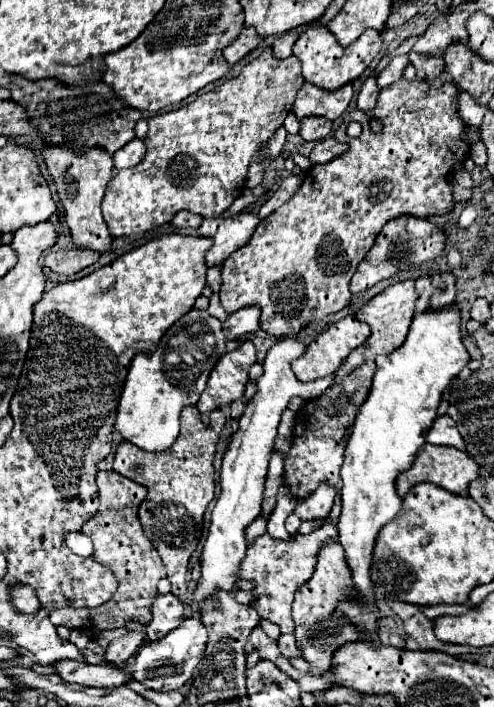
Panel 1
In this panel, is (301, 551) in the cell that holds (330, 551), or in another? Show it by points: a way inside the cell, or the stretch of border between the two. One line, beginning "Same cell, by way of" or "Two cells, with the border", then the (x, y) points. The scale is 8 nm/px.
Two cells, with the border (294, 631), (292, 605), (295, 592), (311, 578), (320, 547), (322, 543), (331, 538)

